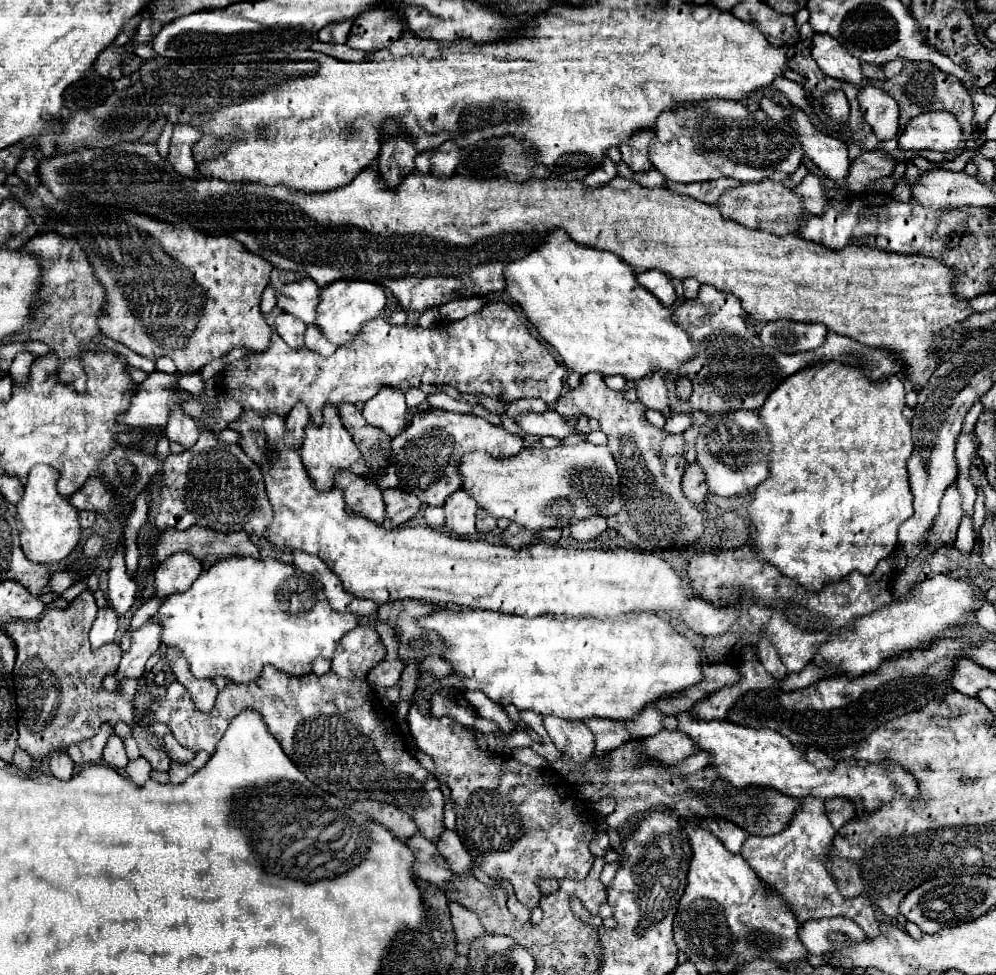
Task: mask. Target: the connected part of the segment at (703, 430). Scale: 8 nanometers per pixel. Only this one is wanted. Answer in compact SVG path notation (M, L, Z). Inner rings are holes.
M738 410L730 414L712 414L708 422L700 426L700 436L696 440L696 458L706 472L706 482L710 490L714 494L730 498L752 492L770 476L770 446L770 436L756 412Z

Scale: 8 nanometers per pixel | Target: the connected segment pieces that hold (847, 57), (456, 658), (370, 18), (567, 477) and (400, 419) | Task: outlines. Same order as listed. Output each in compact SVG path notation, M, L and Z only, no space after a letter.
M814 34L812 58L818 62L820 70L830 78L850 84L860 84L864 80L860 60L850 52L846 52L846 48L842 48L828 34Z
M440 610L440 612L434 612L434 614L430 614L430 616L426 616L426 618L422 618L420 622L418 622L422 628L430 628L430 630L436 630L442 638L444 638L444 642L448 644L448 650L446 650L446 660L454 666L454 670L456 670L456 674L458 676L462 676L464 678L464 688L466 690L482 690L490 700L494 700L496 704L500 704L500 706L508 706L508 704L514 704L518 710L534 710L534 712L538 712L538 714L552 714L552 716L562 716L562 718L570 718L570 720L586 720L586 718L608 718L608 720L630 720L630 718L634 718L634 716L638 716L648 704L654 704L654 702L658 702L660 698L664 698L664 696L668 696L668 694L672 694L672 692L680 692L680 690L686 690L686 688L690 688L690 686L696 686L698 682L702 682L702 678L704 678L704 674L702 674L702 652L686 638L686 636L682 636L682 634L678 634L676 632L676 628L672 626L672 624L668 624L668 622L664 622L662 618L658 618L658 616L646 616L646 614L640 614L640 616L622 616L620 620L616 620L616 622L608 622L608 620L598 620L598 618L582 618L582 620L574 620L574 618L566 618L564 622L562 620L556 620L556 618L548 618L548 616L536 616L536 618L524 618L524 616L510 616L510 614L504 614L504 612L490 612L490 610L468 610L468 612L452 612L452 610Z
M378 8L372 12L364 12L362 16L358 16L358 20L354 20L346 44L364 52L378 52L398 40L402 28L402 22L394 18L390 10Z
M582 440L574 446L556 446L556 448L526 448L516 456L510 458L492 458L486 452L470 452L462 458L460 468L462 476L462 488L468 490L480 508L488 510L496 518L508 518L518 522L520 526L526 526L528 530L540 530L540 528L568 528L578 520L590 518L590 516L604 516L610 518L620 512L624 506L620 496L620 472L614 464L610 450L606 444L598 446L588 440Z
M382 388L366 402L362 414L368 424L382 428L390 438L394 438L406 428L404 394L394 388Z

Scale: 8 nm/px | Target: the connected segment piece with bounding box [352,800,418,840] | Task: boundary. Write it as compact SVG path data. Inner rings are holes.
M360 800L360 802L352 804L352 810L368 814L372 820L386 826L400 840L406 840L418 832L414 820L410 816L406 816L406 812L402 812L394 804L386 804L386 802L378 802L378 800Z

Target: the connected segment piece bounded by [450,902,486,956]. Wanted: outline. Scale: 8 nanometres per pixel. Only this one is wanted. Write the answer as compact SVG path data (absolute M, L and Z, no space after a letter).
M450 902L450 914L452 914L452 926L454 926L454 934L456 934L456 950L458 954L468 954L470 944L484 936L484 928L478 920L478 916L474 912L470 912L464 906L458 906L456 902Z

